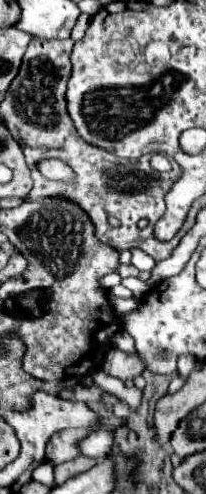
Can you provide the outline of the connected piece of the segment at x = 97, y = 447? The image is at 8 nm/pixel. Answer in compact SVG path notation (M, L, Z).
M101 431L91 433L87 439L81 441L81 455L93 459L105 459L113 449L113 435L101 435Z

